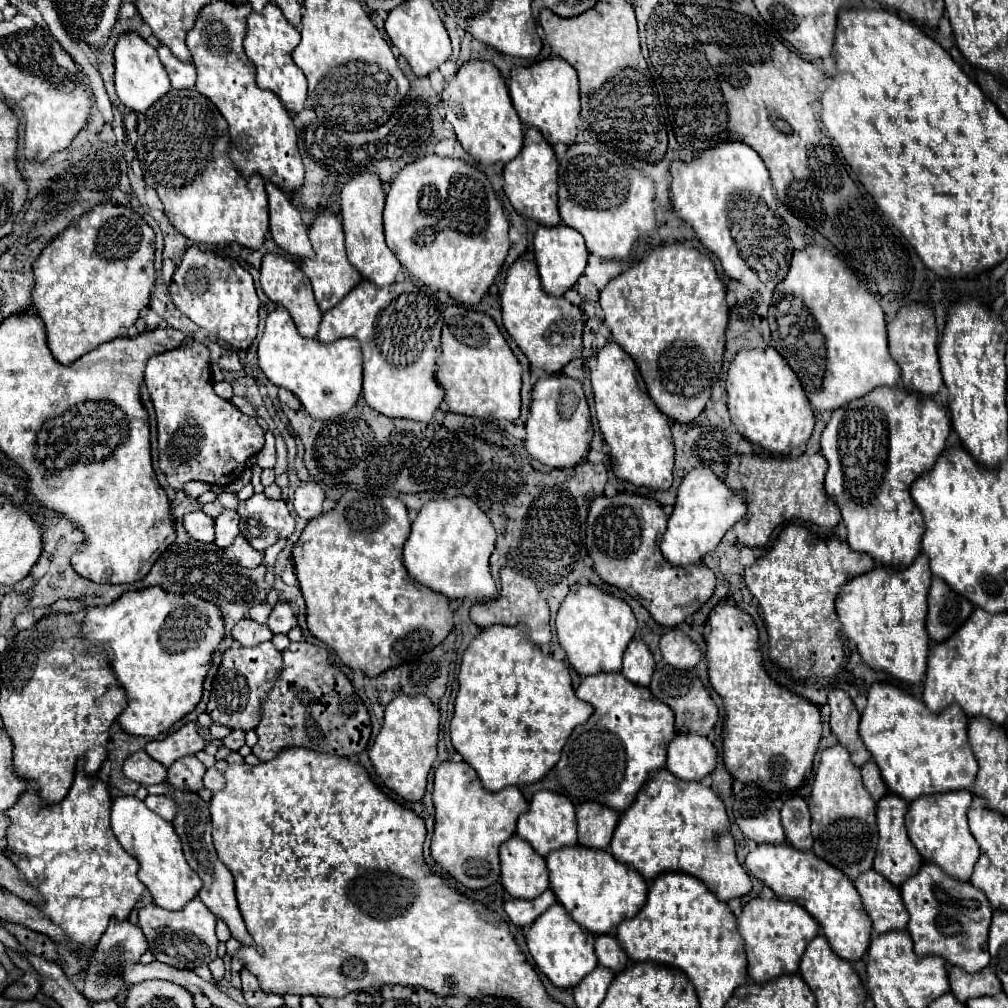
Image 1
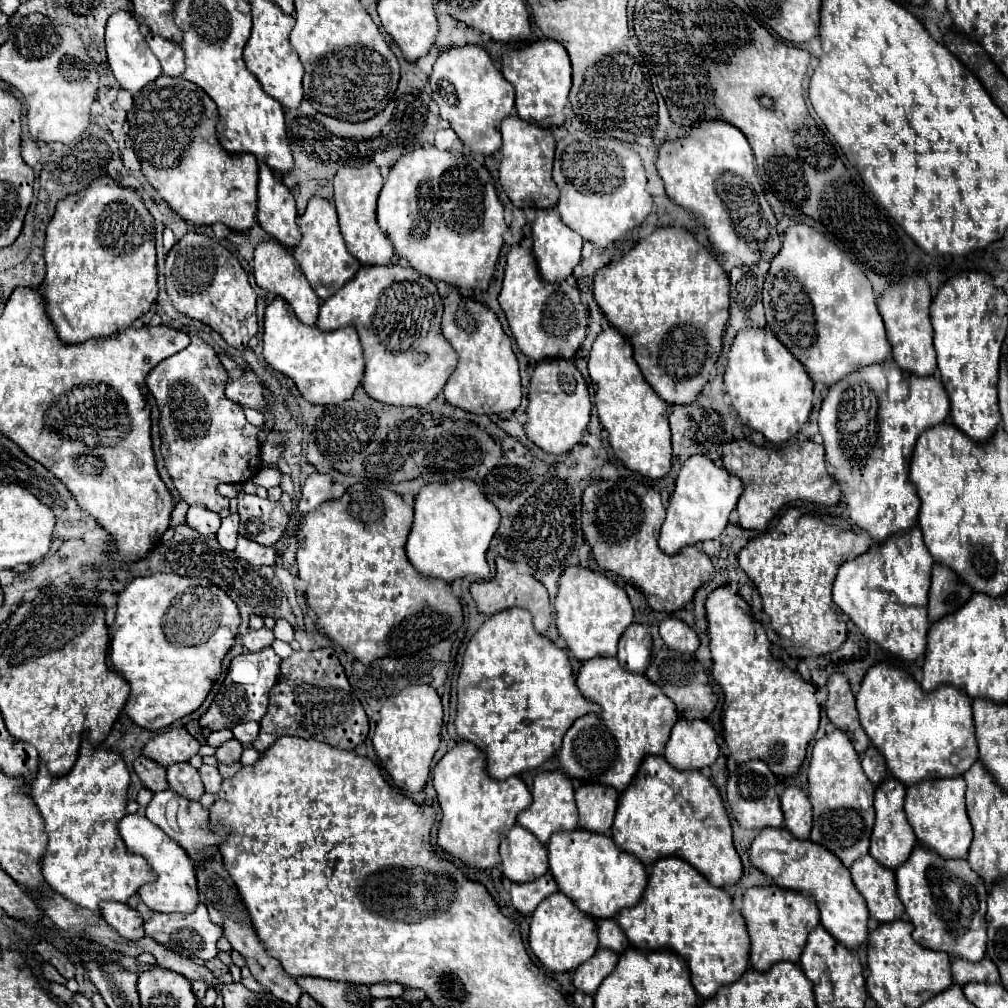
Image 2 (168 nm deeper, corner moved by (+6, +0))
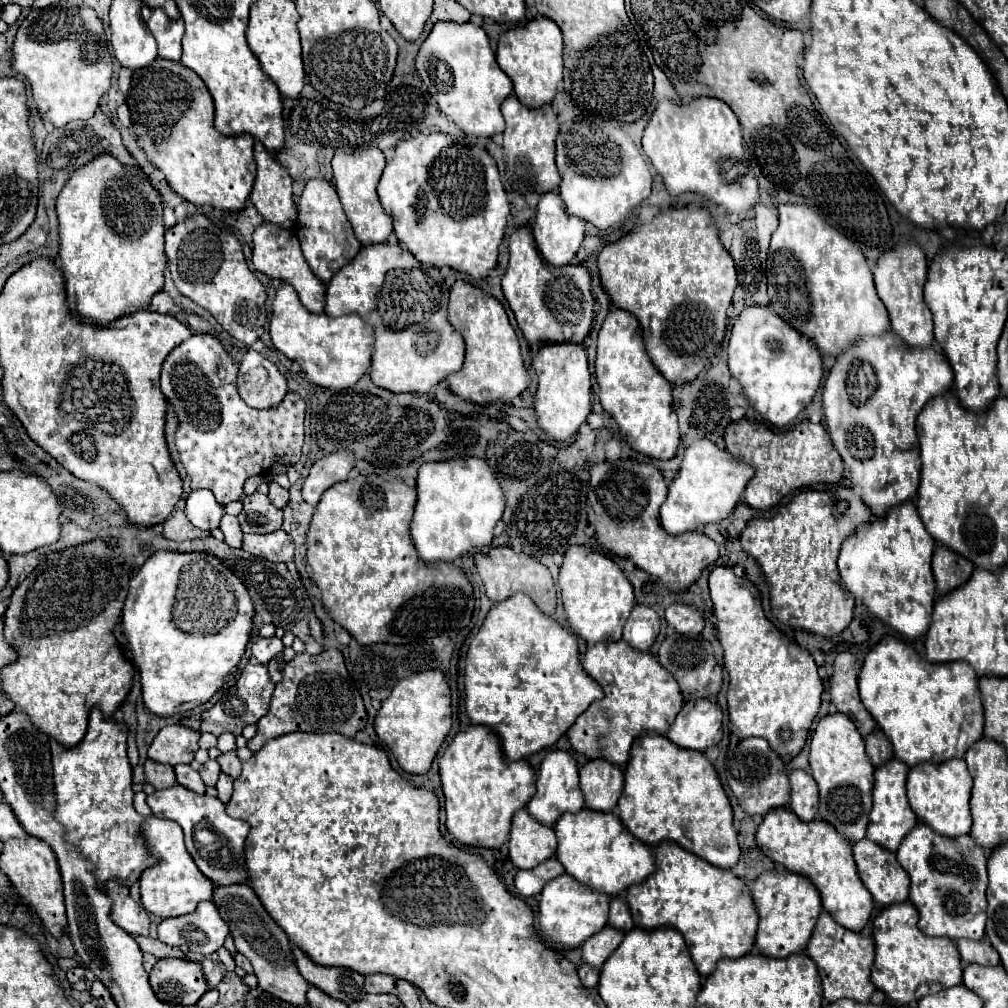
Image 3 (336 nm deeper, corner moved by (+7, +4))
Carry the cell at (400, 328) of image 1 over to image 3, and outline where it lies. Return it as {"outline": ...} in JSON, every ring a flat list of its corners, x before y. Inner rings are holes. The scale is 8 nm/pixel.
{"outline":[[401,244,363,246,327,284,327,316,357,312,375,326,371,380,393,392,429,392,463,366,465,340,447,320,449,288,435,266,425,266]]}

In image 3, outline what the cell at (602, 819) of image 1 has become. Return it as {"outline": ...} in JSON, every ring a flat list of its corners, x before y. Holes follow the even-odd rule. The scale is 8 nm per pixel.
{"outline":[[587,760,579,770,581,790,587,808,599,812,613,812,623,792,623,770,607,760]]}

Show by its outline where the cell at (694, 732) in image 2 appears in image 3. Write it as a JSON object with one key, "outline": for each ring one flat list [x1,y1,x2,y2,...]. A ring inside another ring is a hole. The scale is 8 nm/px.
{"outline":[[701,698,685,702,675,722,671,724,667,738,681,748,705,752,723,738,723,712,717,702]]}

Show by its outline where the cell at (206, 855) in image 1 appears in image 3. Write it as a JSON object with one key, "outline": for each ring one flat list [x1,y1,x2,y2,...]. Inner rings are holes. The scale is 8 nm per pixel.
{"outline":[[247,884,237,886,217,886,213,894,213,902,219,908,221,918,231,926,231,936,235,940,237,950,249,958,253,964,253,970,257,974,259,986,267,990,269,994,277,996,279,1000,285,1000,293,1006,307,1006,307,990,309,982,301,976,287,934,275,924,275,920,269,916,269,912,263,908,259,896,253,892]]}

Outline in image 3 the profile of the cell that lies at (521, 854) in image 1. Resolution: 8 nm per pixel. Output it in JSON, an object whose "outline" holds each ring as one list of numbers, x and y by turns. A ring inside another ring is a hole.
{"outline":[[521,808,513,816,509,834,509,858,521,870,533,868,543,860,549,860,557,850,557,838,553,828,537,822,527,808]]}

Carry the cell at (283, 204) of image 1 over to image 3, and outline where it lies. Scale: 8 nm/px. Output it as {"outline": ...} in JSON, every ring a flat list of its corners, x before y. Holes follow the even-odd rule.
{"outline":[[255,140,255,184,251,190,251,202,257,212,271,224,281,228,293,228,297,218,297,206,291,194,291,176,289,172,275,160,265,146]]}

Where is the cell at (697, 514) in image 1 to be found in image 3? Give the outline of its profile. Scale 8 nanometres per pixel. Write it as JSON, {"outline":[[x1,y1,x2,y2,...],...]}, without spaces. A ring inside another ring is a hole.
{"outline":[[707,438,693,442,685,450,681,468,669,486,665,504,661,506,663,528,669,534,683,534,683,532,699,530,709,522,725,520,733,512,741,492,745,490,753,474,755,470,751,464,733,458,727,450,719,448,715,442]]}

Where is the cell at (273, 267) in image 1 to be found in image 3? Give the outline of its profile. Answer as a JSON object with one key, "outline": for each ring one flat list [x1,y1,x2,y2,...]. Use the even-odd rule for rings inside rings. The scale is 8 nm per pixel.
{"outline":[[269,222,259,224,253,232,253,266,255,266,255,270,267,274,269,278,279,278,283,282,289,282,297,290,297,294,307,310,317,312,317,314,323,312,327,286,311,272,301,248,299,248,299,238,293,230,277,228,275,224,269,224]]}

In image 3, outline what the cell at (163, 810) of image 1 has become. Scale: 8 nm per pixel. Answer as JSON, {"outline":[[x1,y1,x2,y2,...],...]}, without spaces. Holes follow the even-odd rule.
{"outline":[[175,784,169,790,157,790,147,796,147,804,155,816,177,822,185,832,185,846,193,856,197,868,215,884,231,886,231,884,247,884,249,874,245,868,245,838,249,834,249,824,237,818,231,818,225,812,225,804,219,798,211,798,207,794,195,794,189,788],[201,828,211,830,215,836,211,842,197,840,197,832]]}

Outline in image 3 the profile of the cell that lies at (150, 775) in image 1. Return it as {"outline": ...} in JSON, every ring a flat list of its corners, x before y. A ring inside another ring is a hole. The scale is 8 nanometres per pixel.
{"outline":[[147,760,147,762,145,762,145,776,147,776,147,782,149,782,155,790,171,788,171,786,177,784,173,766,165,766,165,764,161,764,161,762]]}

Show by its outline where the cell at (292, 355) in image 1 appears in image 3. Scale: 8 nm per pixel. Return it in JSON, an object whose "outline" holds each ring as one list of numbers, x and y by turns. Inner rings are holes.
{"outline":[[281,284,273,302,271,316,271,340,279,352,301,364,313,384,329,390,345,390,357,384,357,380,371,366,375,334,373,326,357,314,331,318,327,314,313,314,303,308,295,288]]}

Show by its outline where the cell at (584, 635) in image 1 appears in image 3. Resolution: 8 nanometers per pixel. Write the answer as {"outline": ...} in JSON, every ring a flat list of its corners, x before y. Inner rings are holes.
{"outline":[[571,546,565,552,559,572,559,588,565,616,573,634,581,636,589,644,621,638,623,624,635,606,635,596,631,582,609,556,587,546]]}

